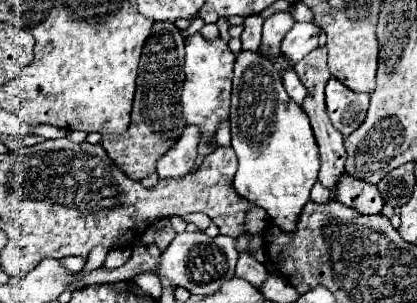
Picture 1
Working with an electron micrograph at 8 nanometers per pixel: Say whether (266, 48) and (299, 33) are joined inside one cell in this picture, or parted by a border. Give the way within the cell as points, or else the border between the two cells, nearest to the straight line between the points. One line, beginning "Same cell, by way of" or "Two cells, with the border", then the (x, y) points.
Two cells, with the border (280, 54), (282, 40), (284, 39), (284, 36), (290, 31), (290, 28), (292, 28), (295, 22)

